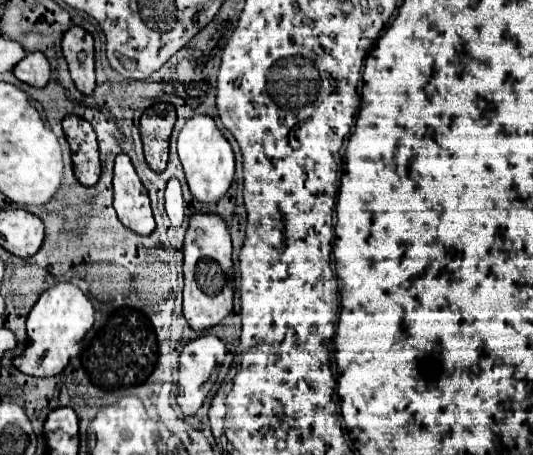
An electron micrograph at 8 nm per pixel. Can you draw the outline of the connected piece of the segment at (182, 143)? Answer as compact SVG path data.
M194 115L178 135L178 157L182 161L190 193L204 205L216 205L232 185L234 153L226 137L216 127L210 115Z

